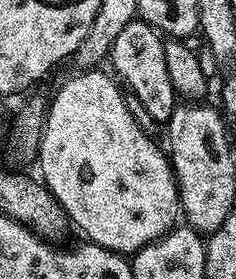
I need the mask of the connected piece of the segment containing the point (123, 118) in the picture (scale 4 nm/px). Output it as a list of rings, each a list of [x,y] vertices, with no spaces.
[[[79,70],[76,76],[71,76],[59,89],[55,92],[55,97],[50,97],[47,105],[47,121],[43,127],[43,137],[39,143],[39,155],[37,157],[37,165],[39,164],[39,172],[42,183],[46,185],[48,191],[52,193],[57,203],[66,212],[66,218],[72,225],[75,224],[81,231],[87,235],[86,239],[92,244],[107,248],[110,252],[118,252],[120,254],[134,254],[139,252],[145,246],[149,246],[154,240],[160,240],[163,235],[170,232],[176,227],[177,217],[180,215],[179,206],[179,185],[175,182],[175,171],[171,168],[171,161],[168,153],[163,152],[155,145],[155,140],[150,135],[148,129],[135,120],[135,112],[133,108],[123,101],[125,92],[122,87],[110,75],[99,72],[103,70]]]

